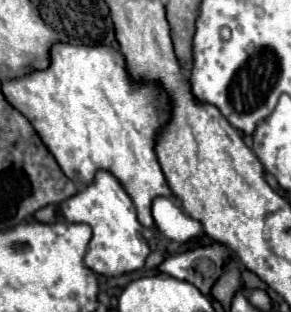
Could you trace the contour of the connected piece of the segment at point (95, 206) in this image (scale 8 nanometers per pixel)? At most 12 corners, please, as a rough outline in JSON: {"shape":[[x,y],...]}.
{"shape":[[108,171],[58,211],[92,227],[86,267],[118,277],[150,255],[132,199]]}

